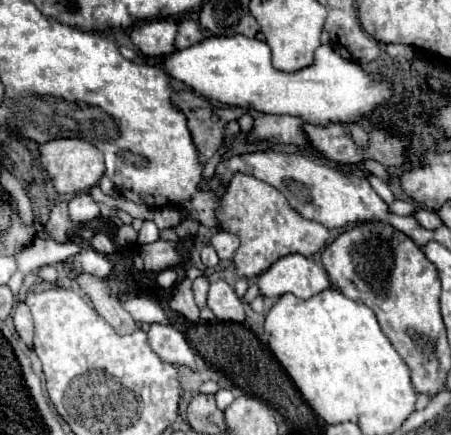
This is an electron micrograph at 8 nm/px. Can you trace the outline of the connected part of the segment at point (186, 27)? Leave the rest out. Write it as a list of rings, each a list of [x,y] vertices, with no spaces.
[[[185,20],[179,24],[179,32],[177,32],[177,50],[183,50],[183,48],[189,48],[197,42],[201,42],[201,38],[205,38],[203,30],[199,28],[199,24],[191,22],[191,20]]]

